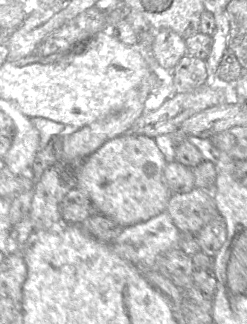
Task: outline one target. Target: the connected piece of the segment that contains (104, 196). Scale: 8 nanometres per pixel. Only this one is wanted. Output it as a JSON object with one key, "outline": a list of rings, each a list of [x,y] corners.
{"outline":[[[126,133],[84,160],[76,188],[88,195],[98,213],[125,228],[166,211],[172,195],[163,178],[168,160],[169,149],[161,140]]]}

